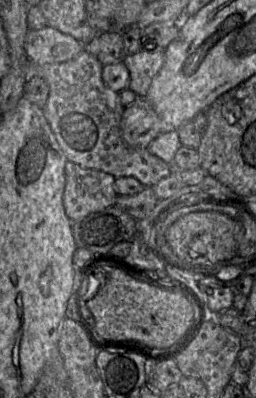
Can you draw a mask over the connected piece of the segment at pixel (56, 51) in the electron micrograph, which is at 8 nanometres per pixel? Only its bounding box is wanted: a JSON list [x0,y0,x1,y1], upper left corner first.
[25,26,86,65]

